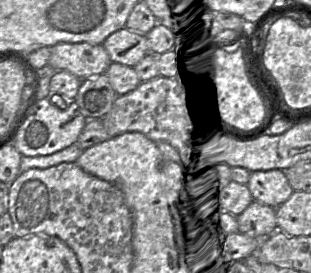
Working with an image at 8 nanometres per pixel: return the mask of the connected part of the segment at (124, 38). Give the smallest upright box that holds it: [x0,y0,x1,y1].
[103,26,148,67]

